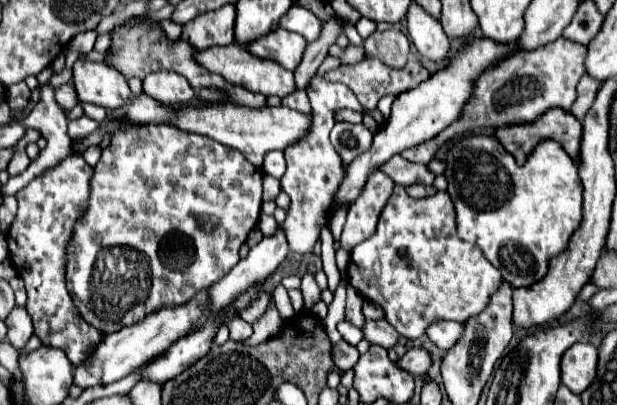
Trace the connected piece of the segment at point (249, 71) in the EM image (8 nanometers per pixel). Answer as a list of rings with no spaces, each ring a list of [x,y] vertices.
[[[229,43],[225,47],[209,47],[205,51],[197,51],[195,53],[195,61],[207,69],[209,73],[217,73],[221,75],[227,83],[233,83],[237,87],[245,87],[247,91],[253,93],[261,93],[261,95],[277,95],[277,97],[285,97],[289,93],[295,91],[295,81],[293,81],[293,71],[283,69],[279,63],[275,61],[263,61],[257,59],[253,55],[249,55],[245,49],[241,49],[241,45],[237,43]]]

